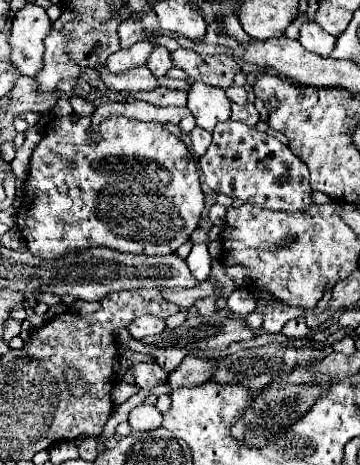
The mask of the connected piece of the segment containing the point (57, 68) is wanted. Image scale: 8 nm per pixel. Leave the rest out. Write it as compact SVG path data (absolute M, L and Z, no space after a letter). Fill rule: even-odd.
M56 29L50 31L50 35L44 39L46 53L44 53L44 67L40 75L34 79L44 87L44 91L54 91L62 79L72 77L74 81L80 77L80 65L72 63L64 51L66 37L60 35Z

